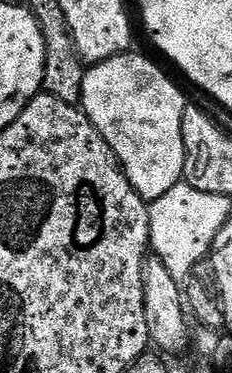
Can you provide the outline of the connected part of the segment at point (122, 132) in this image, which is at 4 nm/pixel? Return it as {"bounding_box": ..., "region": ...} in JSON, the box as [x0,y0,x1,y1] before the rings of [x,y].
{"bounding_box":[79,51,187,202],"region":[[[136,51],[122,52],[104,60],[102,64],[94,64],[88,69],[83,78],[83,94],[79,105],[85,117],[88,118],[95,130],[111,146],[117,155],[117,161],[131,186],[141,197],[152,202],[163,198],[171,186],[182,183],[185,175],[185,147],[183,146],[183,114],[187,107],[181,88],[156,64],[145,56],[136,56]]]}

